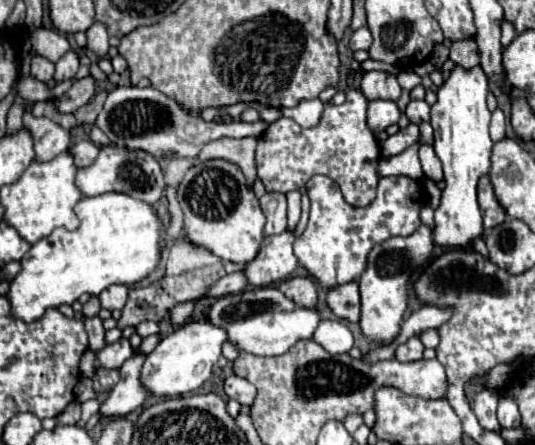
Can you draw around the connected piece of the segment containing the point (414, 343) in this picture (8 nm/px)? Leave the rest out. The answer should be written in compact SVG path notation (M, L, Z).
M412 337L408 339L404 345L398 347L396 351L396 359L402 361L402 363L408 363L408 361L418 361L422 359L422 353L424 353L424 345L418 337Z

